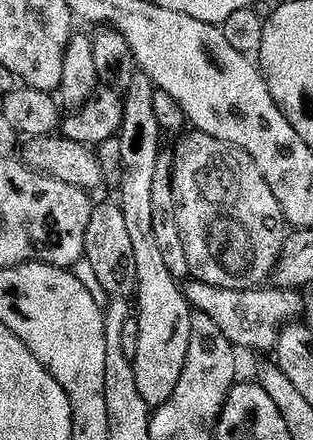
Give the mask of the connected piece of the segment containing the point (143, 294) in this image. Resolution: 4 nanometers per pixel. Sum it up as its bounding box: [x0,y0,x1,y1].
[118,72,194,408]

